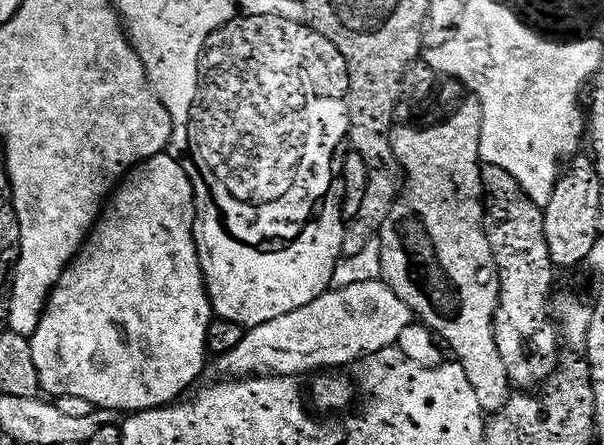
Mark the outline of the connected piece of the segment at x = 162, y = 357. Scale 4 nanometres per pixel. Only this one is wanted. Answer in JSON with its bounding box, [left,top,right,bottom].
[29,153,215,413]

